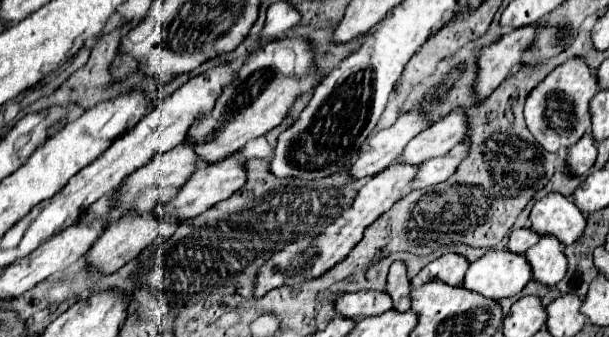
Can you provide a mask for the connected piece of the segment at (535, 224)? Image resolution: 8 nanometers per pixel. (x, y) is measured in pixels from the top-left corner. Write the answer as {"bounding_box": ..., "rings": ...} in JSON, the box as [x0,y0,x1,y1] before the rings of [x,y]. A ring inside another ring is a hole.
{"bounding_box":[530,193,586,245],"rings":[[[548,193],[534,203],[530,213],[530,229],[540,237],[552,235],[562,245],[572,245],[586,227],[586,217],[560,193]]]}

